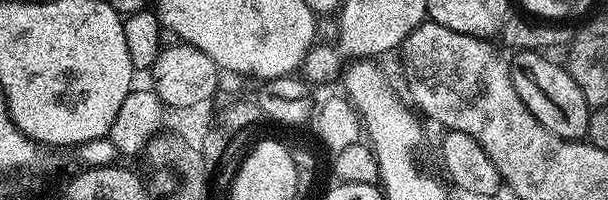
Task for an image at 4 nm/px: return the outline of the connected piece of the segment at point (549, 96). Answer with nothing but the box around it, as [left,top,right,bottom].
[508,51,591,140]

